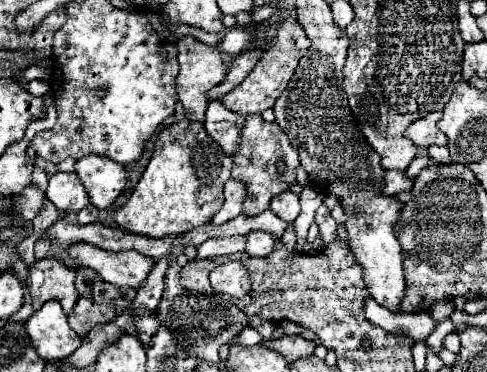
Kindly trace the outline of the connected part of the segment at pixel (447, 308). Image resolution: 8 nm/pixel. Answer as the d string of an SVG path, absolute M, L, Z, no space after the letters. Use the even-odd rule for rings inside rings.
M438 301L438 303L434 303L432 307L430 307L430 317L434 319L434 321L444 321L446 317L450 317L452 315L452 311L454 311L454 305L452 305L452 301Z

